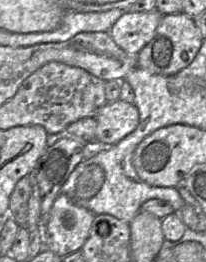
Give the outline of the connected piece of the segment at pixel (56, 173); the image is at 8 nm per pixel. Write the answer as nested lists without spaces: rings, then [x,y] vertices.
[[[65,136],[48,146],[37,162],[42,223],[46,225],[52,205],[74,168],[83,160],[83,140]]]

